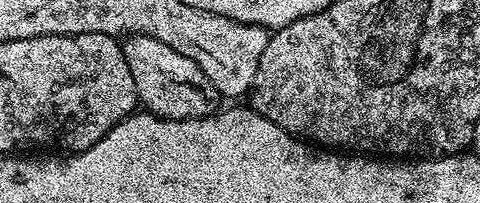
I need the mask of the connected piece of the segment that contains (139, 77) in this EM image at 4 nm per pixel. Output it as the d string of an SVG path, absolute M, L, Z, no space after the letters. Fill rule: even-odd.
M144 34L130 35L122 47L125 64L129 64L129 72L133 72L133 84L139 93L139 101L156 119L172 122L204 118L220 109L218 88L209 76L205 76L205 72L201 72L197 63L189 60L189 56L181 56L181 52L173 52L169 44L161 44L161 40L153 40L153 36Z

